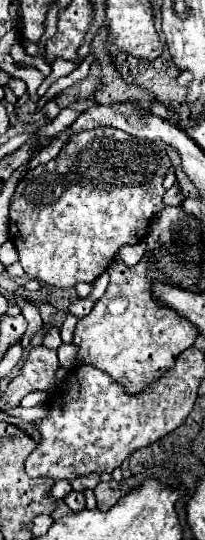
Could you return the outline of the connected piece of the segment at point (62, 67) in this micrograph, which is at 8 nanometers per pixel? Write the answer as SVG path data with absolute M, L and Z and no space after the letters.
M57 58L51 64L51 73L47 76L43 83L37 90L37 94L39 97L42 97L49 87L54 84L60 77L67 76L70 74L74 69L78 68L79 65L75 64L72 61L66 61L62 58Z

